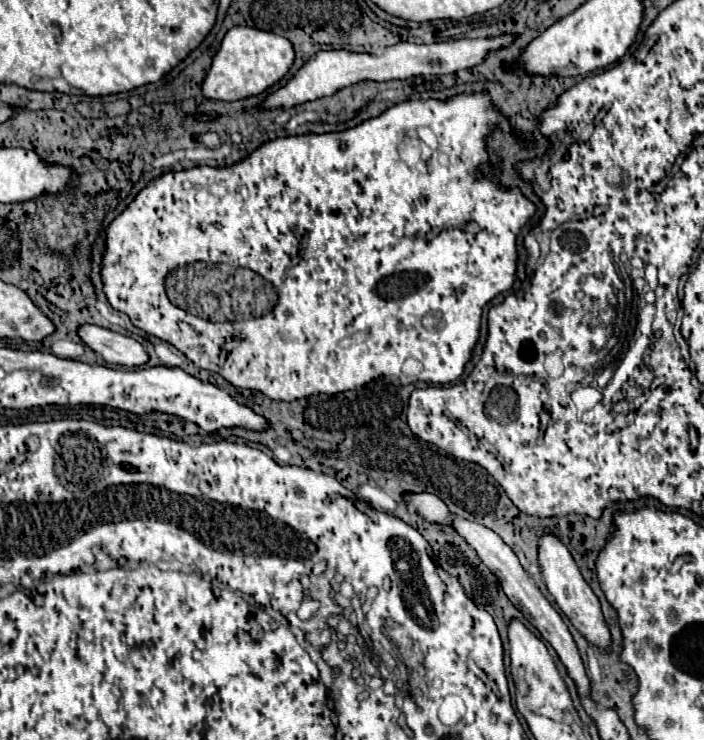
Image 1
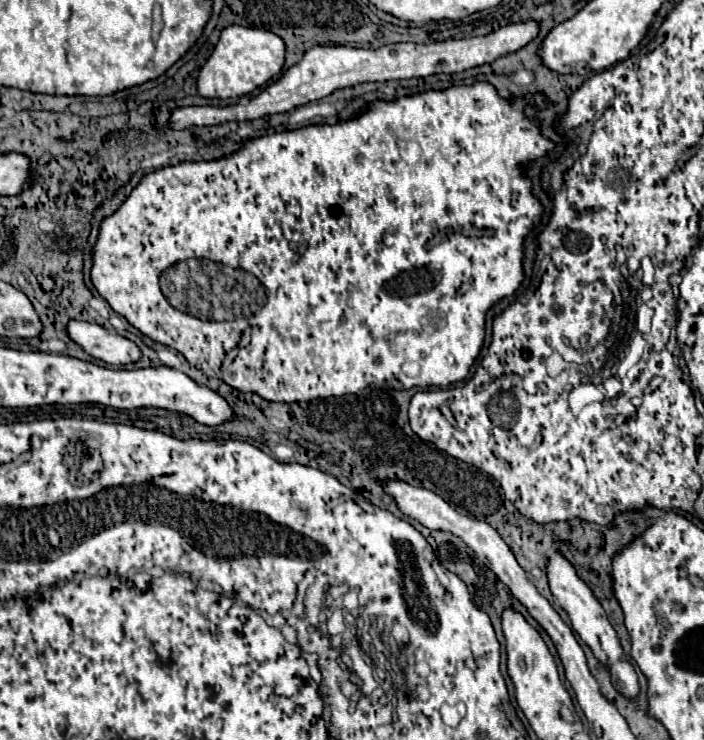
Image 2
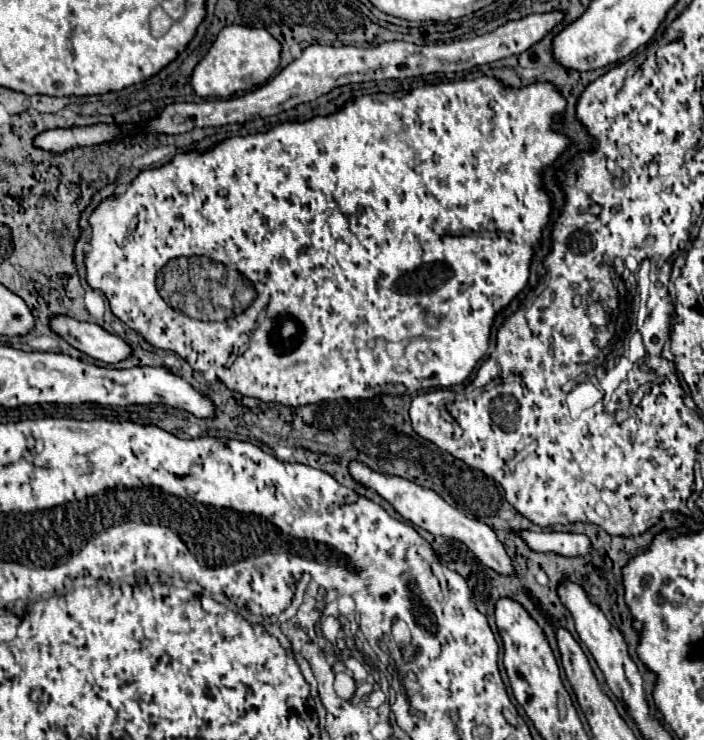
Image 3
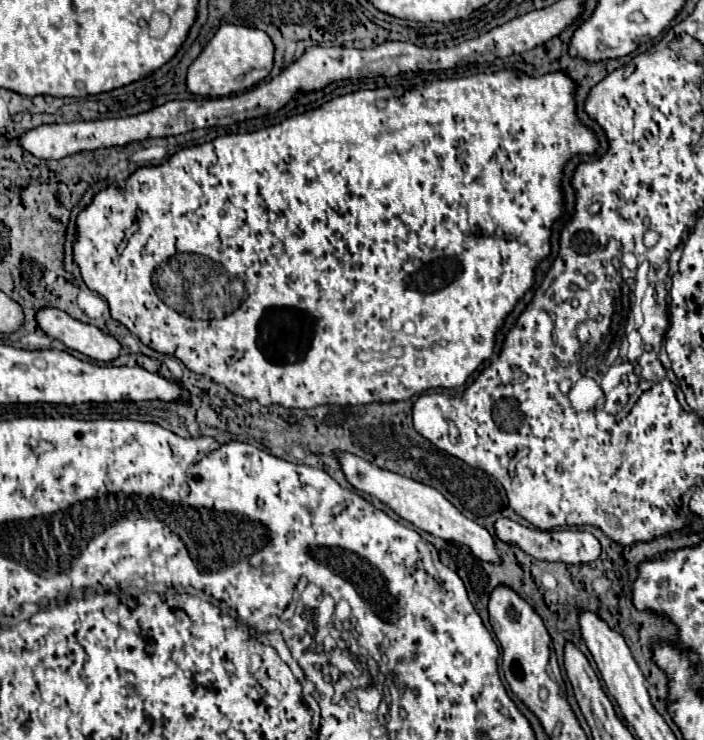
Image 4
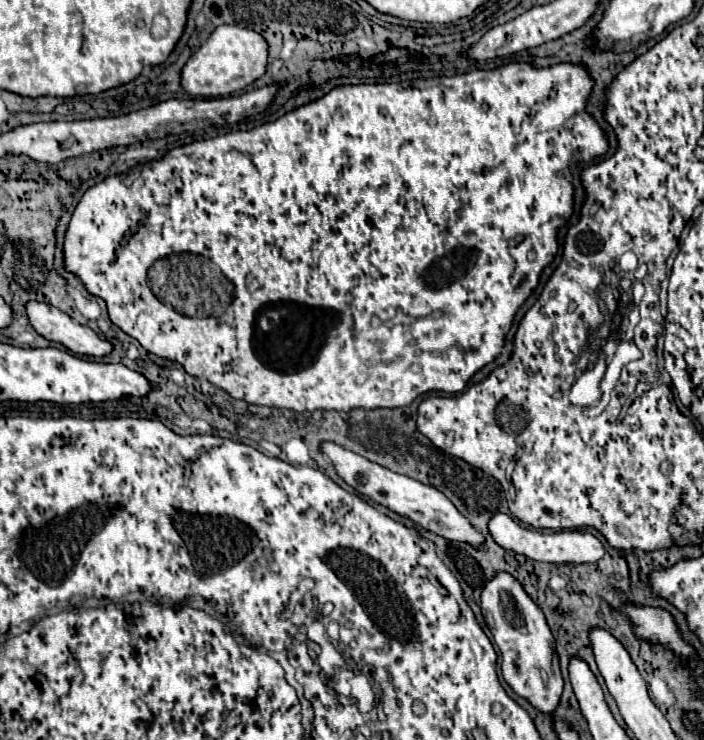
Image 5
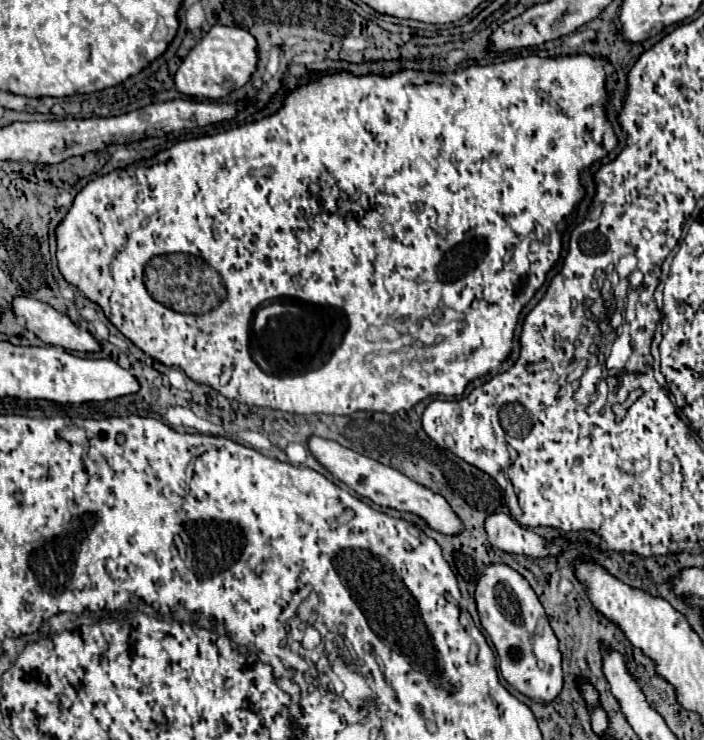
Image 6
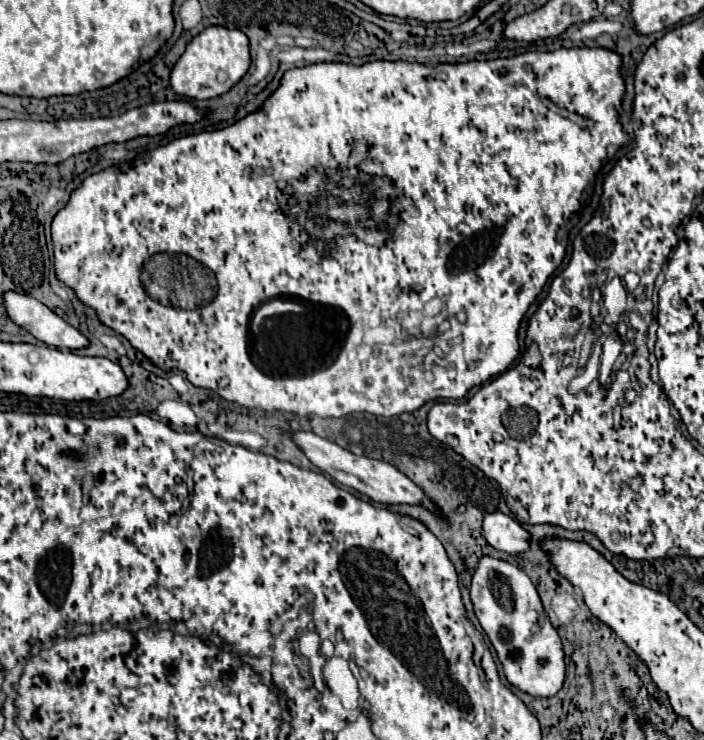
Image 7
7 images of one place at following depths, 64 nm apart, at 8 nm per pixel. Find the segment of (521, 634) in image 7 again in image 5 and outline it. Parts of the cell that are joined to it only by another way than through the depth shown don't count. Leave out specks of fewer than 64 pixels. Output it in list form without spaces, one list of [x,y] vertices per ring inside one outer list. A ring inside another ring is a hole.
[[[496,572],[496,576],[488,580],[488,584],[484,584],[480,606],[484,622],[492,632],[492,638],[502,656],[500,668],[504,680],[534,708],[542,712],[556,710],[562,694],[562,674],[556,654],[556,642],[540,606],[526,594],[522,584],[514,576],[508,576],[508,572]]]

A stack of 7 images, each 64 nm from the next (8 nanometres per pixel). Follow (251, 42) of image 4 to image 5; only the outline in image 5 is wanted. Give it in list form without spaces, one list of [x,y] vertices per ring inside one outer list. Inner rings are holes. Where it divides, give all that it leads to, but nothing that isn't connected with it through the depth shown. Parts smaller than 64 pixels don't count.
[[[218,26],[206,44],[202,44],[184,64],[180,72],[180,86],[192,96],[224,98],[258,80],[266,72],[266,62],[268,46],[258,32],[240,26]]]

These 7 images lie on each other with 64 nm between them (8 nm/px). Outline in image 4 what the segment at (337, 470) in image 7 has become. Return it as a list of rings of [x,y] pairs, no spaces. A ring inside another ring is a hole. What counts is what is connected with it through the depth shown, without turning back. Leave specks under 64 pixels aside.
[[[336,452],[336,460],[340,462],[340,468],[346,476],[346,480],[358,490],[358,492],[366,492],[374,498],[378,498],[380,502],[384,502],[390,510],[394,510],[400,518],[412,522],[416,528],[432,534],[432,536],[440,536],[444,540],[450,542],[460,542],[466,544],[474,556],[478,556],[484,562],[498,562],[500,556],[494,548],[494,538],[490,536],[490,532],[482,526],[478,526],[476,522],[468,520],[454,504],[450,504],[436,488],[426,486],[422,482],[416,482],[412,478],[388,472],[384,468],[376,468],[374,464],[370,464],[368,460],[354,456],[350,452]]]

